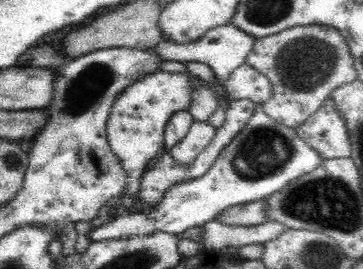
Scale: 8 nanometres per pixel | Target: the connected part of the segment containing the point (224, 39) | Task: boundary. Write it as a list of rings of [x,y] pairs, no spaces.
[[[233,23],[225,24],[221,27],[214,27],[210,30],[211,31],[207,31],[203,39],[199,39],[199,41],[195,41],[195,43],[181,45],[177,43],[160,42],[151,48],[151,50],[165,61],[178,61],[184,64],[188,61],[207,63],[213,70],[216,81],[218,81],[220,85],[223,85],[235,69],[246,62],[247,56],[253,51],[253,46],[259,39],[249,35],[249,33],[245,33],[245,31]]]

